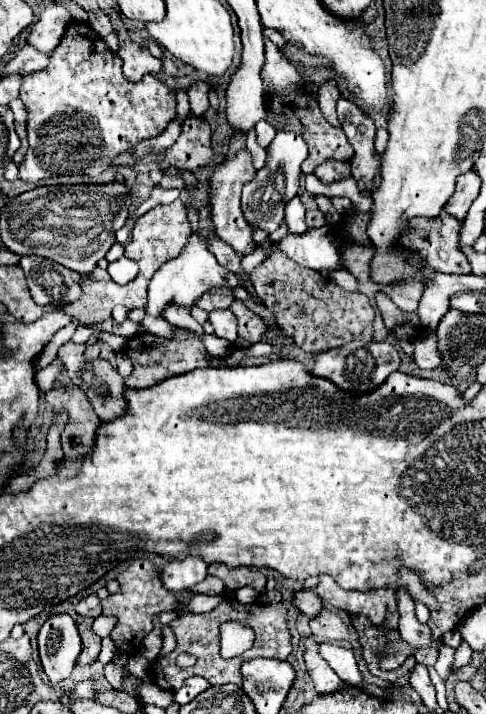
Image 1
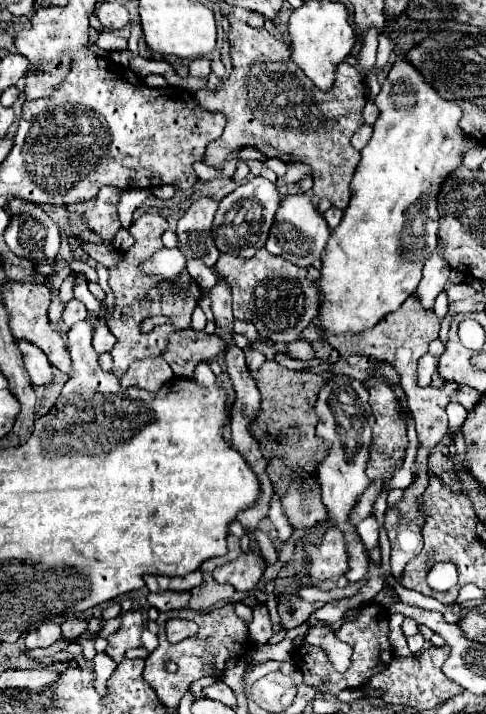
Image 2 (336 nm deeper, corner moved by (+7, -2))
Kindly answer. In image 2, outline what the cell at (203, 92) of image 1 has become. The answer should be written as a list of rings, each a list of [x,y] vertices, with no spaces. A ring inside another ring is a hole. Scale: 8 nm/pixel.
[[[193,59],[189,63],[189,77],[209,77],[211,61],[209,59]]]

